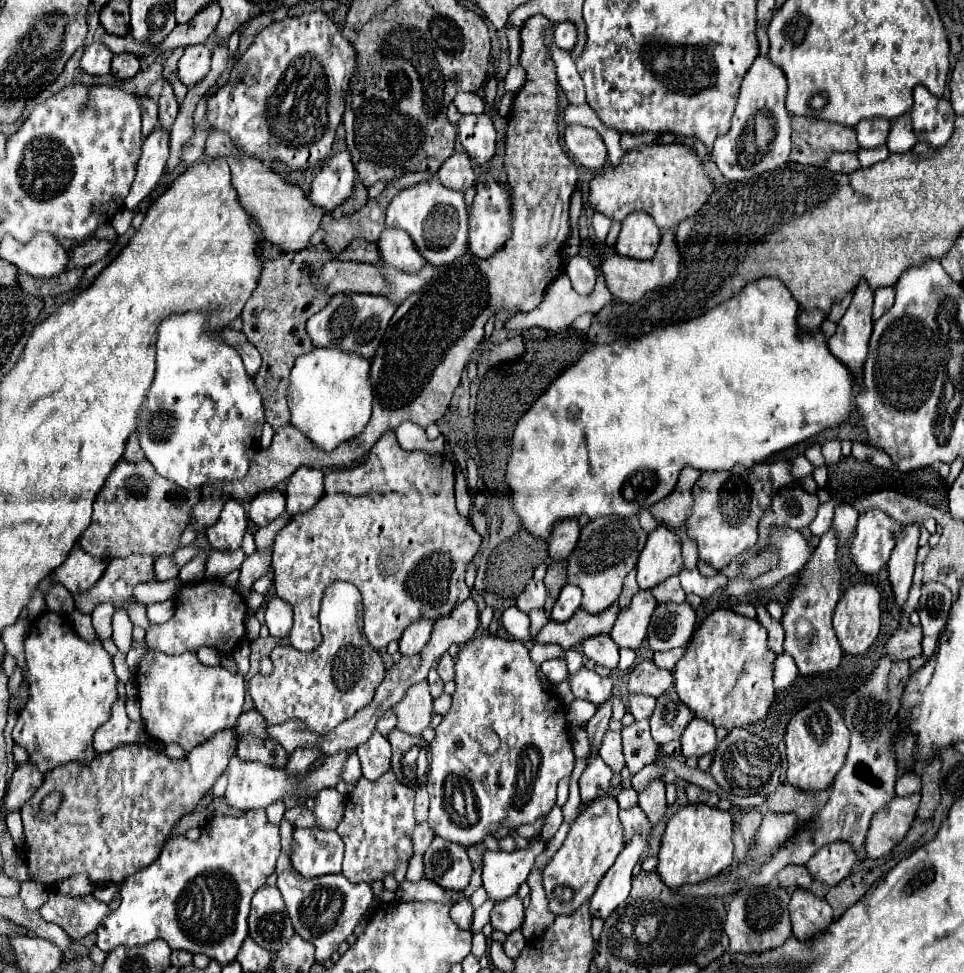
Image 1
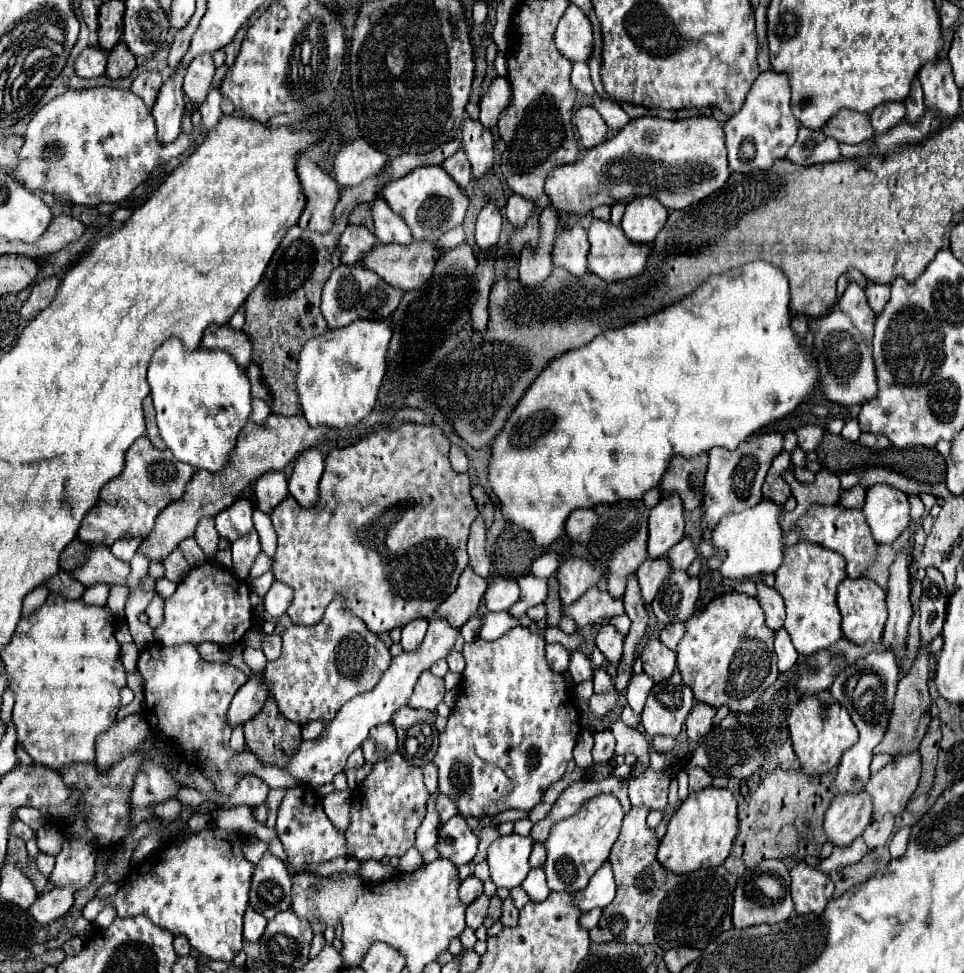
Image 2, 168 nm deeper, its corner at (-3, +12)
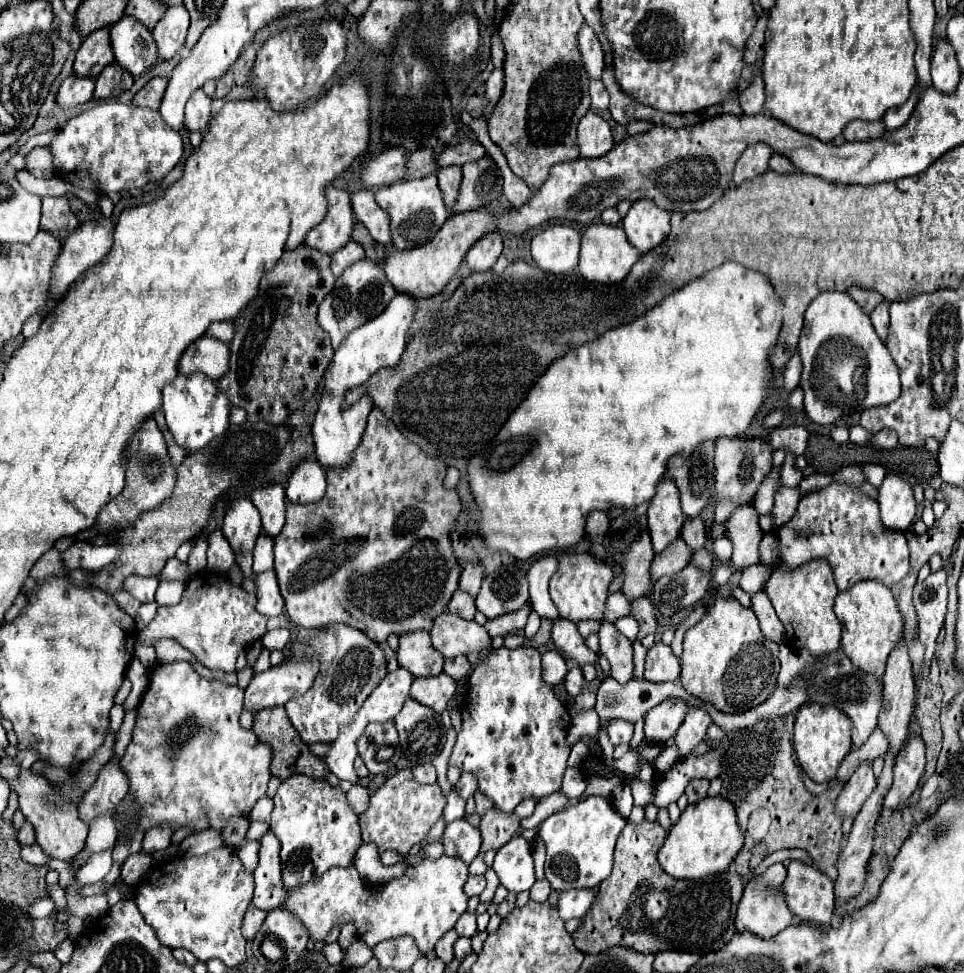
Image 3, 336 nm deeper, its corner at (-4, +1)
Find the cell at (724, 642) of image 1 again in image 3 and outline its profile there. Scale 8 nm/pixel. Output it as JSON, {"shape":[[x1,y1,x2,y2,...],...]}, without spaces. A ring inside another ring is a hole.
{"shape":[[719,597,713,603,713,607,707,609,703,619,691,629,687,629,685,633,683,655,681,655,681,683,691,695,699,697,701,701,713,703,719,711,741,713,763,703,773,693,777,685,777,671,779,671,777,651,779,651,779,645,763,637,757,617,751,609,741,607,741,603,733,597,727,597,727,599]]}

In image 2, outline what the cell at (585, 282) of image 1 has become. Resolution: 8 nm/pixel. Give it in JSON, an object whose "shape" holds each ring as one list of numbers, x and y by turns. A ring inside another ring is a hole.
{"shape":[[572,226,564,234,556,236,552,260,554,266,564,266,574,276,582,278,588,272,588,236,582,226]]}

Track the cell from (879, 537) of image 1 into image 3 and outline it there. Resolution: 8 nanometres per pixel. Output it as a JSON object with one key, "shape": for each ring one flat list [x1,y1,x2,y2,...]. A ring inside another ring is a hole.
{"shape":[[889,473,885,481,879,487,879,509,881,509,881,519,885,527,897,529,897,531,907,531,913,525,917,503,913,497,913,487,901,479,895,473]]}

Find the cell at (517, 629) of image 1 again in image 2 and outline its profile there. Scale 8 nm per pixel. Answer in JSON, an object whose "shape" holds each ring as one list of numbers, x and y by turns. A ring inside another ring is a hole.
{"shape":[[496,578,488,586,484,600,486,600,486,608,490,612,510,612,510,608,518,602,518,596,520,596,520,590,518,590,516,580]]}

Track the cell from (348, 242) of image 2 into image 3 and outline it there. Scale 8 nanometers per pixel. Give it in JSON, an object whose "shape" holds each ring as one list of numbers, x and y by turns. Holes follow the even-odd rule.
{"shape":[[349,241,345,247,341,247,339,251,335,251,331,255,331,271,333,271,333,275,339,277,349,265,353,265,359,259,365,259,363,247,359,243,355,243,355,241]]}

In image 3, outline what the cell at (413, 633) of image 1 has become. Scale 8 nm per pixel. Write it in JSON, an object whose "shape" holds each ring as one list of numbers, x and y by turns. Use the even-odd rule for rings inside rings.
{"shape":[[413,631,399,637,397,661,413,677,431,677,443,671,444,658,431,645,429,631]]}

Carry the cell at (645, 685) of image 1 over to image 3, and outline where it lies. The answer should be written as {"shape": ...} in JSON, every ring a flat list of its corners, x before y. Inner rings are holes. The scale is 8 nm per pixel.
{"shape":[[655,643,649,649,645,659,645,679,655,683,679,679,679,659,673,655,669,645]]}

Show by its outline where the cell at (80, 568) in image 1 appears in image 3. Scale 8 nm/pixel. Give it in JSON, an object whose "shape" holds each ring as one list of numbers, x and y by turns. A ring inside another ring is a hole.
{"shape":[[131,575,125,579,123,589,129,591,139,603,151,603,155,599,159,579,157,577,141,577,141,575]]}

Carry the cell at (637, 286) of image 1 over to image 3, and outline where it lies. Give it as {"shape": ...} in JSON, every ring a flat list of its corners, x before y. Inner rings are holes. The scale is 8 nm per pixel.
{"shape":[[591,223,581,233,581,251,579,251,579,265,577,271,587,279,595,283,619,283,625,279,633,263,641,257,641,253,631,247,627,241,627,235,617,225,605,225,605,223]]}

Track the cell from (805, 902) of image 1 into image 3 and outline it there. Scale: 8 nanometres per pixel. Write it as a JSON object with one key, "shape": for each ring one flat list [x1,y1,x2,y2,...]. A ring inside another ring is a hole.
{"shape":[[791,861,783,881,783,893,789,909,803,921,815,925,829,925,835,909,833,881,819,869]]}

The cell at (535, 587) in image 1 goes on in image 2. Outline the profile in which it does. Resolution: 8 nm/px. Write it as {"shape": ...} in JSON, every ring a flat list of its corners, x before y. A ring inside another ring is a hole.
{"shape":[[524,576,518,580,520,584,520,600,512,606,512,616,522,616,526,614,528,608,542,604,546,600,548,594,548,580,546,578,538,578,538,576]]}

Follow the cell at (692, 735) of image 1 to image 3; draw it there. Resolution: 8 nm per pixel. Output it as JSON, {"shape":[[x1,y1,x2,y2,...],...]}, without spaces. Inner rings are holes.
{"shape":[[689,707,681,727,677,729,677,733,673,737,675,747,681,757,689,755,705,739,705,731,707,731,709,723,711,723,711,717,707,711,699,709,699,707]]}

